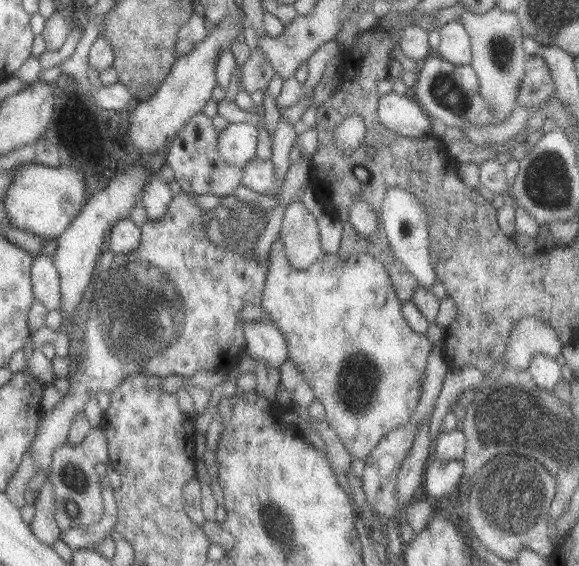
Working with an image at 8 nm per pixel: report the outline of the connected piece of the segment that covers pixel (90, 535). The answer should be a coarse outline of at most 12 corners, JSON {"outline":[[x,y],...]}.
{"outline":[[100,479],[103,515],[86,527],[60,532],[71,550],[92,549],[114,532],[113,490]]}

